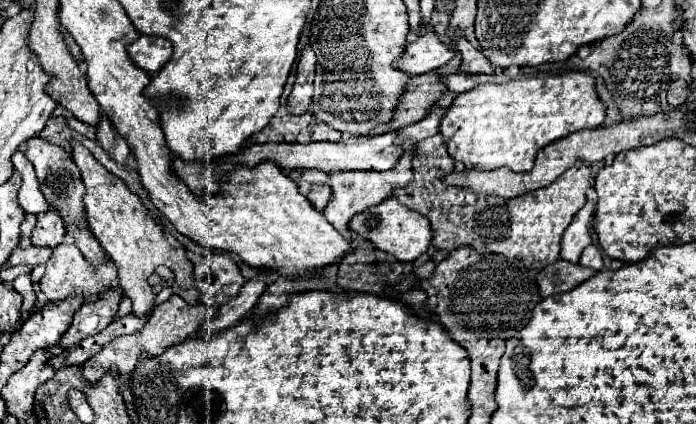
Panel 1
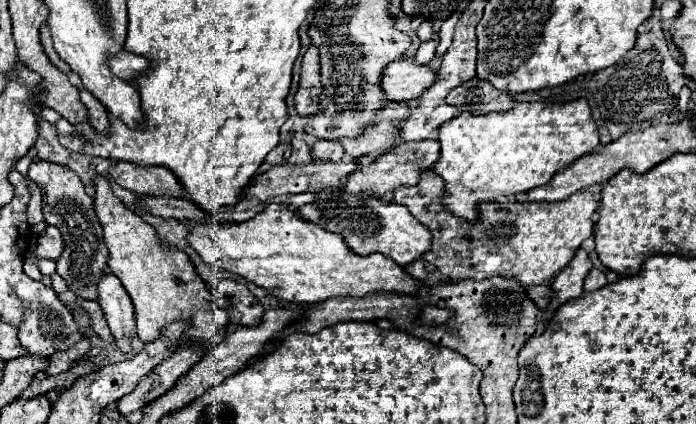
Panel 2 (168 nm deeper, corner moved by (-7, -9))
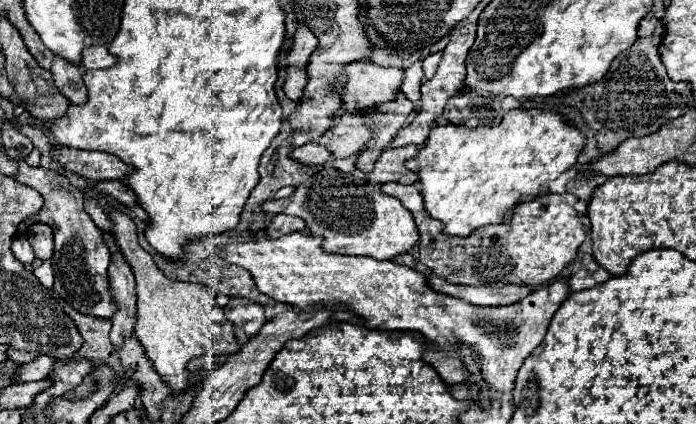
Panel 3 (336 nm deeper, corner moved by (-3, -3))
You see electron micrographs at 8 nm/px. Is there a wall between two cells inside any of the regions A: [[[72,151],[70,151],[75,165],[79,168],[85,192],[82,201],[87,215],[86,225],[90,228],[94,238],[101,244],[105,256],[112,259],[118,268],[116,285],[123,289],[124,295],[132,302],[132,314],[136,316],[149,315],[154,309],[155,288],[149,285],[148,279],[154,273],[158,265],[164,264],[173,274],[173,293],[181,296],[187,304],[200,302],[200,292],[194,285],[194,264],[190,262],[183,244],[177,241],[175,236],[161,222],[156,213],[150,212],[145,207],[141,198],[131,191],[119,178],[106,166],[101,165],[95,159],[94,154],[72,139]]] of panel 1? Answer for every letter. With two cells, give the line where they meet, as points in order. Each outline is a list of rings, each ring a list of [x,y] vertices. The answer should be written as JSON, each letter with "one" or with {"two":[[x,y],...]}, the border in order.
{"A":"one"}

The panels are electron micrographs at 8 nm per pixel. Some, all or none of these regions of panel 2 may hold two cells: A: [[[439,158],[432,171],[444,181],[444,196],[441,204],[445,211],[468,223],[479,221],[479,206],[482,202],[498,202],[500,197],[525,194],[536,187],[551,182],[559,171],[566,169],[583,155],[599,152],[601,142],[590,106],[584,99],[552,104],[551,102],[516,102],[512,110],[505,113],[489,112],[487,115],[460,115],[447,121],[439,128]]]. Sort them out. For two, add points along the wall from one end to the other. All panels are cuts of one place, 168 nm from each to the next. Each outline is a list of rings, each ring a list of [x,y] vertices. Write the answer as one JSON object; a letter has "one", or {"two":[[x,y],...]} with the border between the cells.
{"A":"one"}

